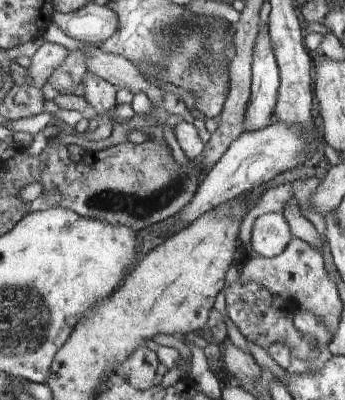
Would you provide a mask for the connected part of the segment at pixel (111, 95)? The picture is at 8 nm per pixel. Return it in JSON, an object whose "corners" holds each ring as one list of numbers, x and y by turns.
{"corners":[[95,73,88,74,81,84,84,87,84,97,87,103,99,115,109,113,117,105,115,102,117,87,105,81,105,79,101,79,99,75,95,75]]}

